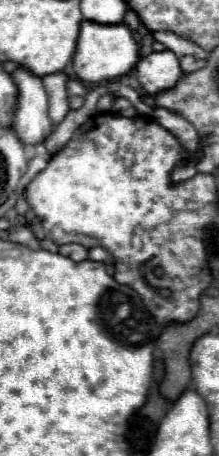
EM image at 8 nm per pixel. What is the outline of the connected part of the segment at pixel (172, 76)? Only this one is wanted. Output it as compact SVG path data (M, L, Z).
M168 49L160 53L150 53L136 67L136 77L148 95L158 95L160 91L172 89L178 83L180 75L180 63L176 55Z

